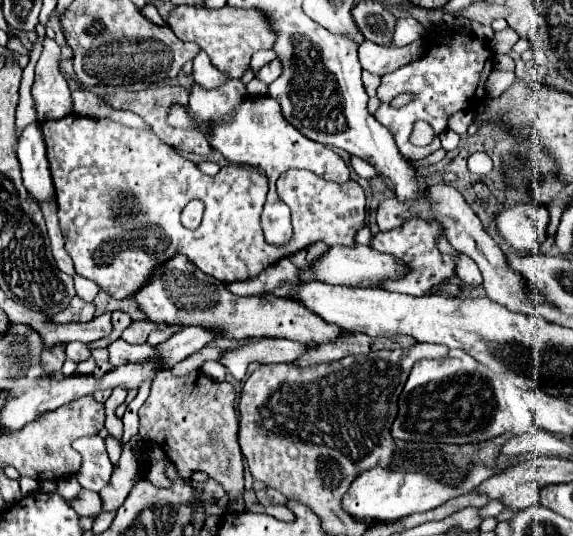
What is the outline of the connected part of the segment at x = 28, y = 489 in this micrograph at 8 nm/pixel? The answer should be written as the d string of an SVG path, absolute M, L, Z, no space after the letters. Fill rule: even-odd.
M20 477L18 479L20 490L23 497L34 494L39 489L39 483L30 477Z

